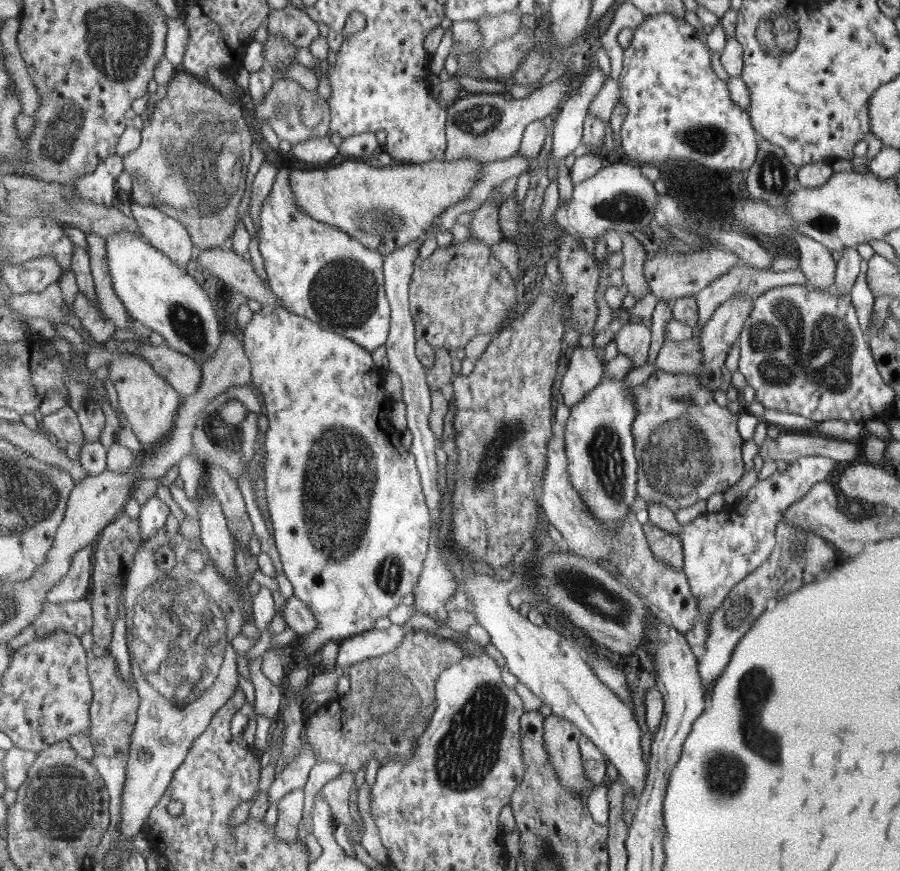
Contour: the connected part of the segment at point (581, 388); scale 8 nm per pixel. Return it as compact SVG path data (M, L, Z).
M581 346L574 348L560 386L564 404L568 408L584 399L602 380L604 365L593 348Z

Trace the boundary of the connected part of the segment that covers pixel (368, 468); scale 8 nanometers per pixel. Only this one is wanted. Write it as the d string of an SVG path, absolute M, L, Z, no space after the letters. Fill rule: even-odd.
M262 305L262 310L253 313L251 321L242 331L243 347L251 366L253 384L261 391L265 399L268 428L265 434L265 493L267 494L269 515L273 522L274 539L280 554L283 572L293 586L293 595L303 600L314 614L316 629L308 635L298 636L290 648L296 649L307 657L316 654L328 642L342 642L345 639L375 629L379 618L388 617L392 608L402 603L418 582L422 570L422 562L428 550L430 536L430 513L424 504L424 494L420 486L420 476L414 464L414 453L402 446L400 436L388 424L384 398L387 392L384 385L383 369L374 361L369 350L362 345L326 330L313 320L299 314L291 313L284 306Z

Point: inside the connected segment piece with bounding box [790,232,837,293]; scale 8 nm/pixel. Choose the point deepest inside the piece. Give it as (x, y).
(816, 261)

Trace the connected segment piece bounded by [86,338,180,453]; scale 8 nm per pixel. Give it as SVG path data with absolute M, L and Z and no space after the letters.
M88 338L88 342L90 351L87 355L87 366L92 372L98 371L97 368L107 370L107 378L114 384L118 394L118 406L141 443L143 453L154 448L166 434L172 432L174 414L180 406L180 392L162 375L159 375L144 357L120 351L113 352L92 338Z

